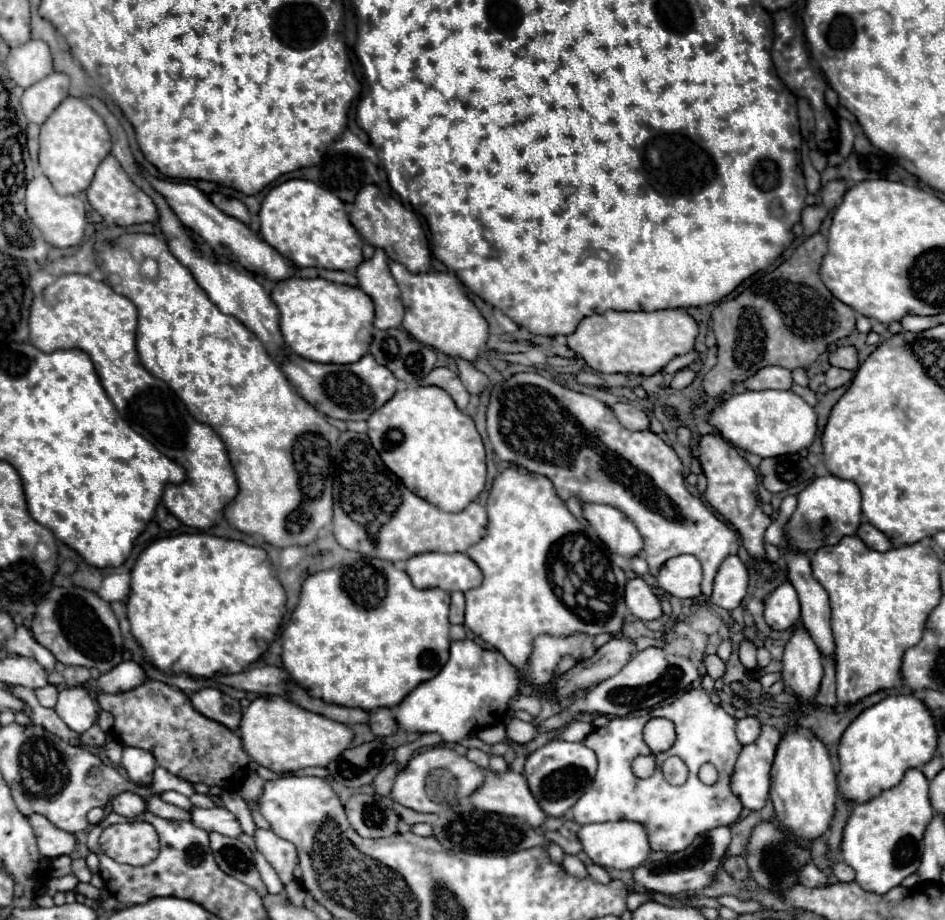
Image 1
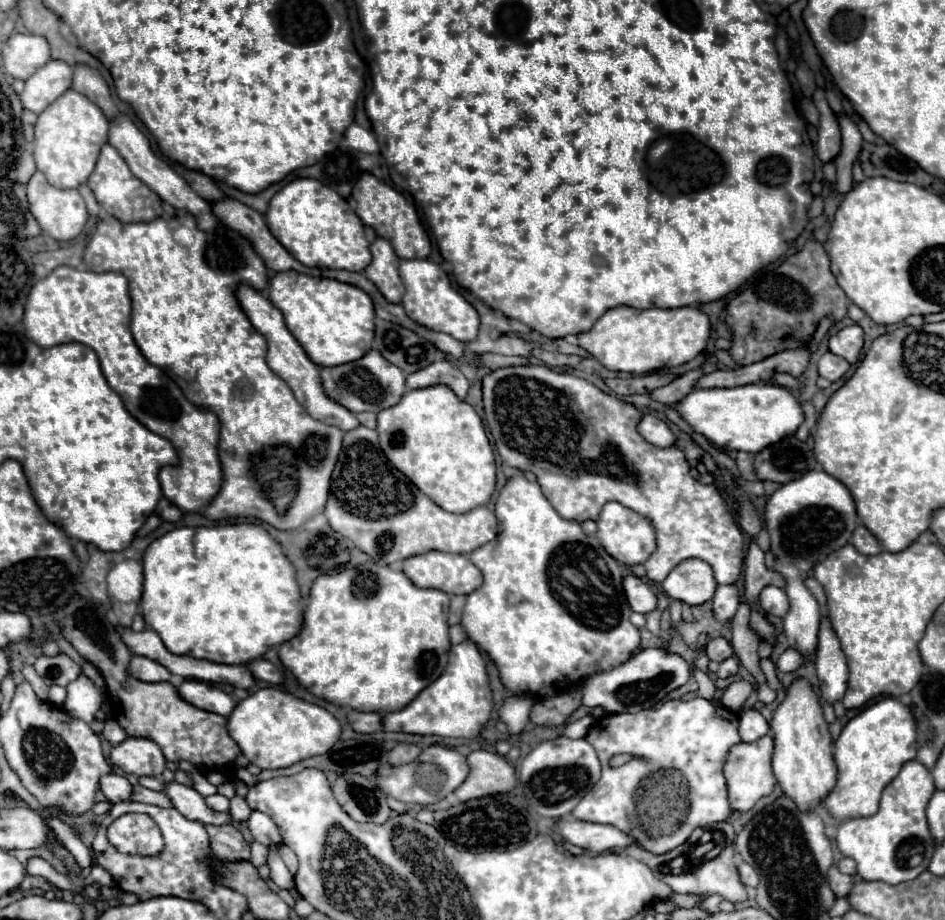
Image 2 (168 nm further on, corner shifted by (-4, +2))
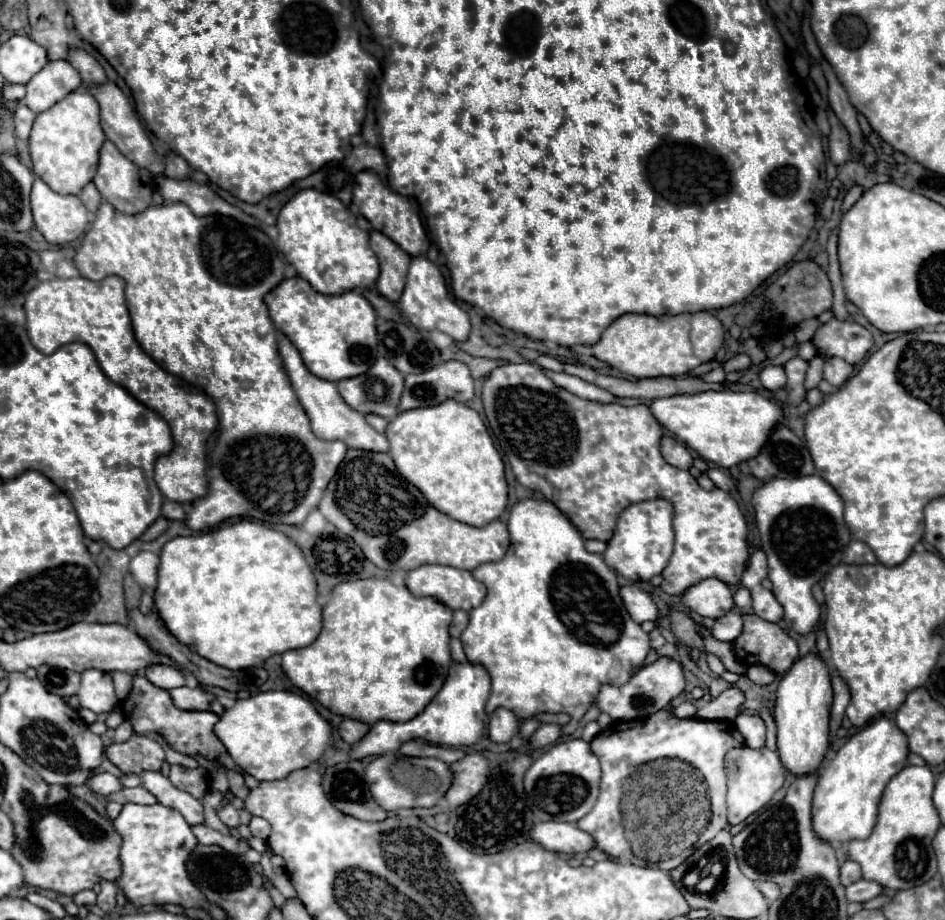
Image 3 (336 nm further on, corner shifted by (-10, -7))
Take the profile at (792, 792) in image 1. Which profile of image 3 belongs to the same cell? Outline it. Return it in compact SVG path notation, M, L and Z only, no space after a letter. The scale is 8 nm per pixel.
M814 655L798 659L788 675L780 681L776 691L774 705L774 721L778 727L778 755L786 771L792 775L808 775L808 771L818 771L828 757L830 751L830 707L832 707L832 685L830 685L830 669Z

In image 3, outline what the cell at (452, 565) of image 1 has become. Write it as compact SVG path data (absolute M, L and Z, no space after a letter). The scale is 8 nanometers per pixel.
M422 565L406 575L406 587L416 597L436 597L450 609L470 611L486 597L486 587L466 569L446 565Z

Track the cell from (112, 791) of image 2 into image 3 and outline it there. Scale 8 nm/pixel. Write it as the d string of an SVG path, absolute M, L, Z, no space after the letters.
M94 773L90 777L90 789L100 797L108 797L122 789L122 781L112 773Z

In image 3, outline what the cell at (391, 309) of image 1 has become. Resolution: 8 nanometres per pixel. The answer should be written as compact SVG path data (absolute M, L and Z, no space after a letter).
M378 231L370 233L370 247L380 261L380 277L376 281L376 291L386 299L398 303L404 291L408 263L412 261L412 257Z

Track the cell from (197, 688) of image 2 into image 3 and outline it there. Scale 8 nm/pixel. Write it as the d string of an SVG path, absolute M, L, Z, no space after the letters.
M178 687L170 691L170 697L174 699L174 705L180 709L190 709L190 711L212 711L216 715L224 713L224 707L218 703L218 699L204 691L202 687Z

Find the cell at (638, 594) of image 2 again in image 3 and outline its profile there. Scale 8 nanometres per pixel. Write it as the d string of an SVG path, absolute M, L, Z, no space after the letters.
M630 585L630 587L622 587L620 589L620 595L624 599L624 605L630 613L630 617L636 621L636 623L644 623L644 621L656 621L658 617L658 607L656 603L652 601L652 597L638 589L636 585Z

